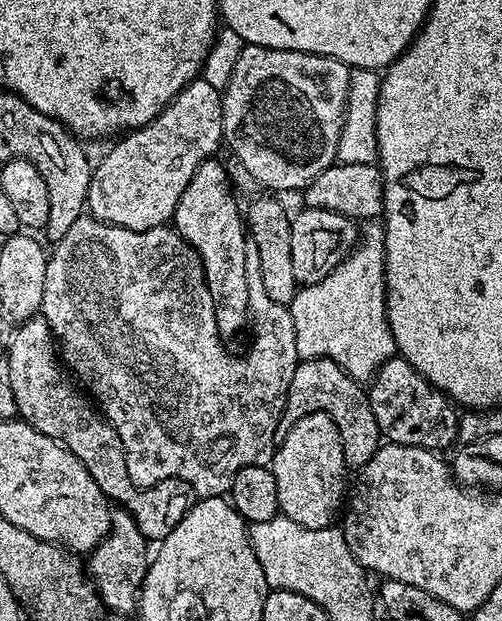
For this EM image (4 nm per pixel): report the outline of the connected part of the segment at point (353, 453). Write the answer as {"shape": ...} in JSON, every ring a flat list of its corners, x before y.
{"shape":[[323,356,315,360,302,360,296,366,296,374,292,374,292,382,288,386,286,406,282,409,282,420,278,424,279,433,287,432,291,424,313,412,330,416,339,427,347,469,362,469,376,454,380,447,380,433,376,418,372,418,369,395,363,385,353,380,339,364]]}

